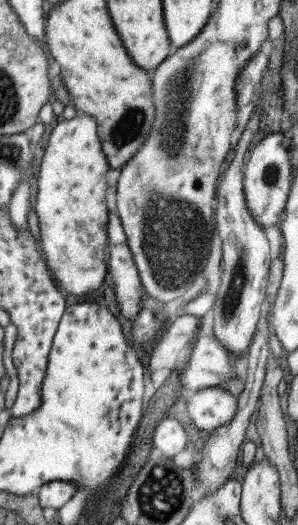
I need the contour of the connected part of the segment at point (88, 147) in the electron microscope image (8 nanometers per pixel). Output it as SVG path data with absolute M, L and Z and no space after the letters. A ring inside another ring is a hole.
M77 112L74 118L65 119L56 124L47 140L45 153L39 166L35 210L39 220L40 244L48 260L47 270L50 277L54 278L58 286L65 289L66 295L71 297L99 289L108 273L108 265L105 264L105 248L108 248L109 211L105 200L107 200L109 169L109 161L103 153L101 137L97 133L97 121L92 116Z

